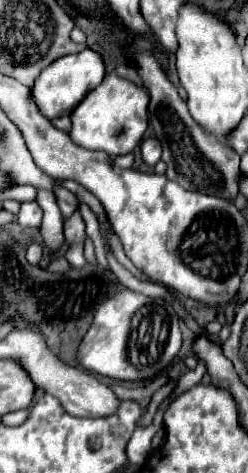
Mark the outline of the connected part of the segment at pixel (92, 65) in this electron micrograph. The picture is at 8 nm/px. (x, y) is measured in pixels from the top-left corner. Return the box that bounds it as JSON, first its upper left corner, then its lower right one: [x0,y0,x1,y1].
[31,48,105,120]

